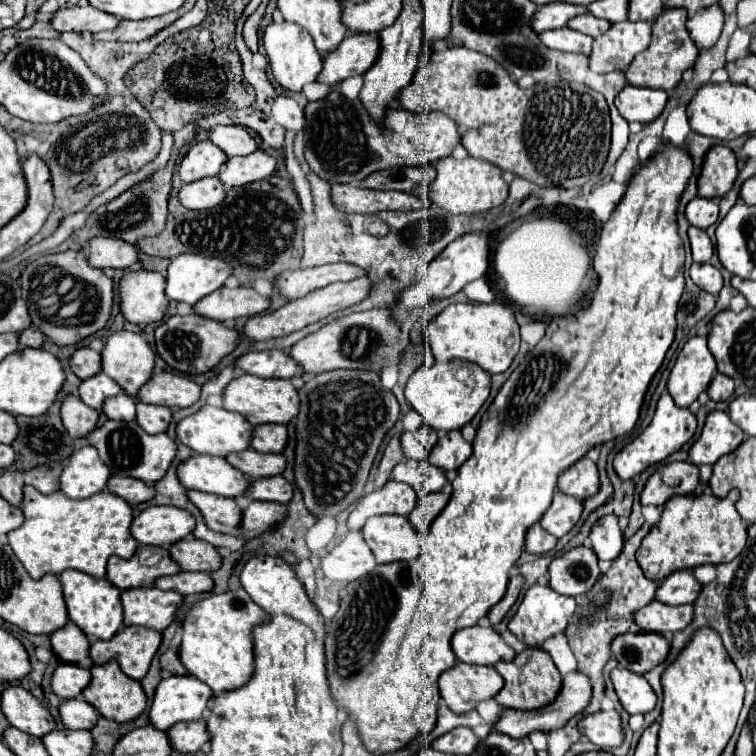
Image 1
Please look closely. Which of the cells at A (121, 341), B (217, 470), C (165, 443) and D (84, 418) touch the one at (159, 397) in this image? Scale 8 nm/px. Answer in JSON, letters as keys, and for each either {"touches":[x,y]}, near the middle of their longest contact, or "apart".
{"A":{"touches":[143,385]},"B":"apart","C":"apart","D":"apart"}

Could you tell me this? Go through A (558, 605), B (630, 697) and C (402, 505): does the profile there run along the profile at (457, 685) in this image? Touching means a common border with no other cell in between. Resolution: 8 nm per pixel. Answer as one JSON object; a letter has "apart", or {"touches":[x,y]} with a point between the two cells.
{"A":"apart","B":"apart","C":"apart"}

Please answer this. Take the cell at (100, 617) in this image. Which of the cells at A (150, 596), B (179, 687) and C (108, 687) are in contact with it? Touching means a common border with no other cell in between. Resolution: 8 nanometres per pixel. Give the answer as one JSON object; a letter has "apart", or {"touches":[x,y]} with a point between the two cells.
{"A":{"touches":[122,609]},"B":"apart","C":"apart"}

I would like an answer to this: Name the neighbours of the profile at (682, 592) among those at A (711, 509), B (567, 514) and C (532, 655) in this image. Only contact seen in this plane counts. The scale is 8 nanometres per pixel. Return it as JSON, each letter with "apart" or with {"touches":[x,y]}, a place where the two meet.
{"A":{"touches":[676,570]},"B":"apart","C":"apart"}

